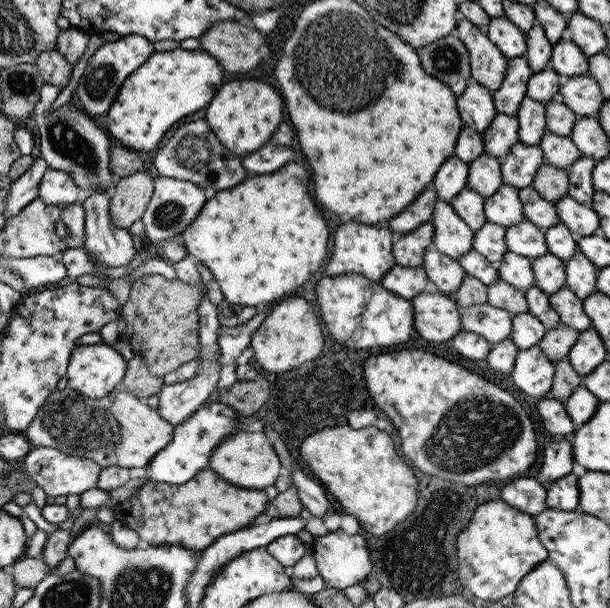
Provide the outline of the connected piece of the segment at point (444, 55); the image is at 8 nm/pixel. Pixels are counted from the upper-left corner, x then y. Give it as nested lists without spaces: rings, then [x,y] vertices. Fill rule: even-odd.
[[[454,33],[415,48],[415,51],[424,72],[446,84],[457,97],[474,82],[470,76],[468,51]]]

